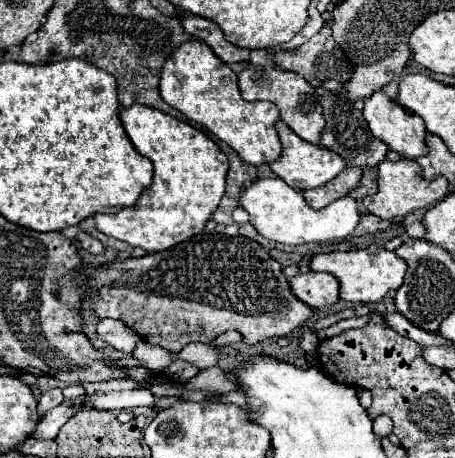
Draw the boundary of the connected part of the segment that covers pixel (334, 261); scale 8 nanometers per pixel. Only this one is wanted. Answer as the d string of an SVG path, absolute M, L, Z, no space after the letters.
M370 245L358 251L334 251L334 253L318 253L310 261L310 271L326 271L332 273L340 283L340 299L352 303L378 303L388 291L396 291L406 273L406 263L398 259L396 253L386 251L384 247Z

